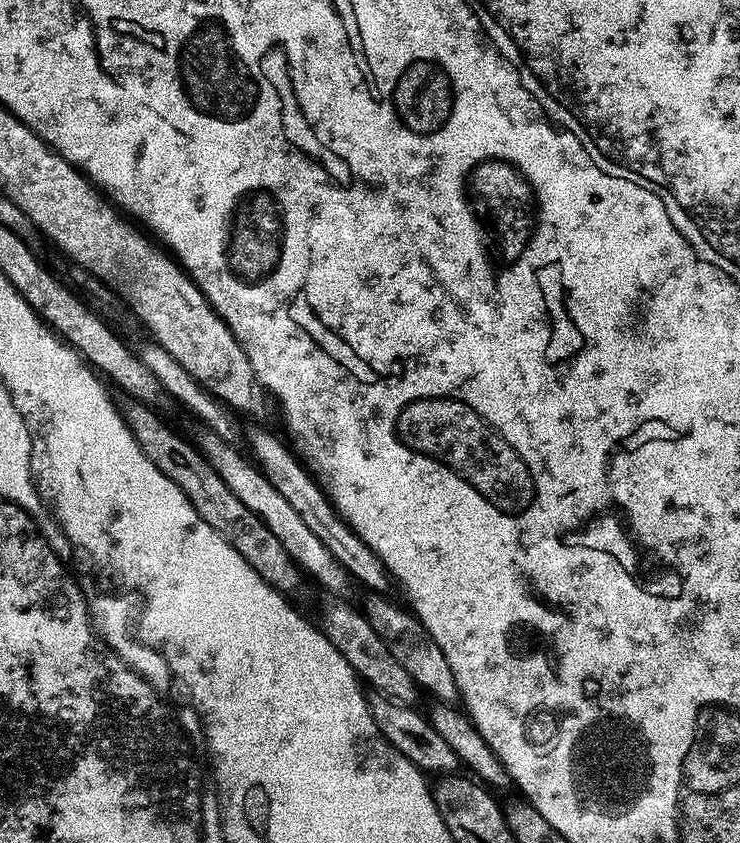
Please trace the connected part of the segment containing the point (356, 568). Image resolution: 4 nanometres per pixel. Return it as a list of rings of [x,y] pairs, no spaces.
[[[252,428],[249,432],[247,429],[246,444],[247,440],[249,448],[247,451],[250,456],[252,451],[251,459],[259,466],[264,477],[270,482],[270,486],[274,486],[274,490],[278,490],[278,494],[282,494],[282,498],[290,502],[290,507],[302,517],[302,522],[306,522],[307,528],[318,537],[318,542],[322,542],[322,546],[326,546],[326,550],[330,550],[330,554],[338,558],[338,562],[346,569],[353,581],[357,585],[365,584],[374,594],[391,593],[394,581],[392,575],[386,570],[382,558],[378,558],[378,554],[370,550],[366,542],[362,542],[362,538],[358,538],[358,534],[332,505],[327,492],[318,483],[317,477],[305,467],[297,455],[295,457],[288,450],[289,445],[287,443],[284,445],[264,428]]]

